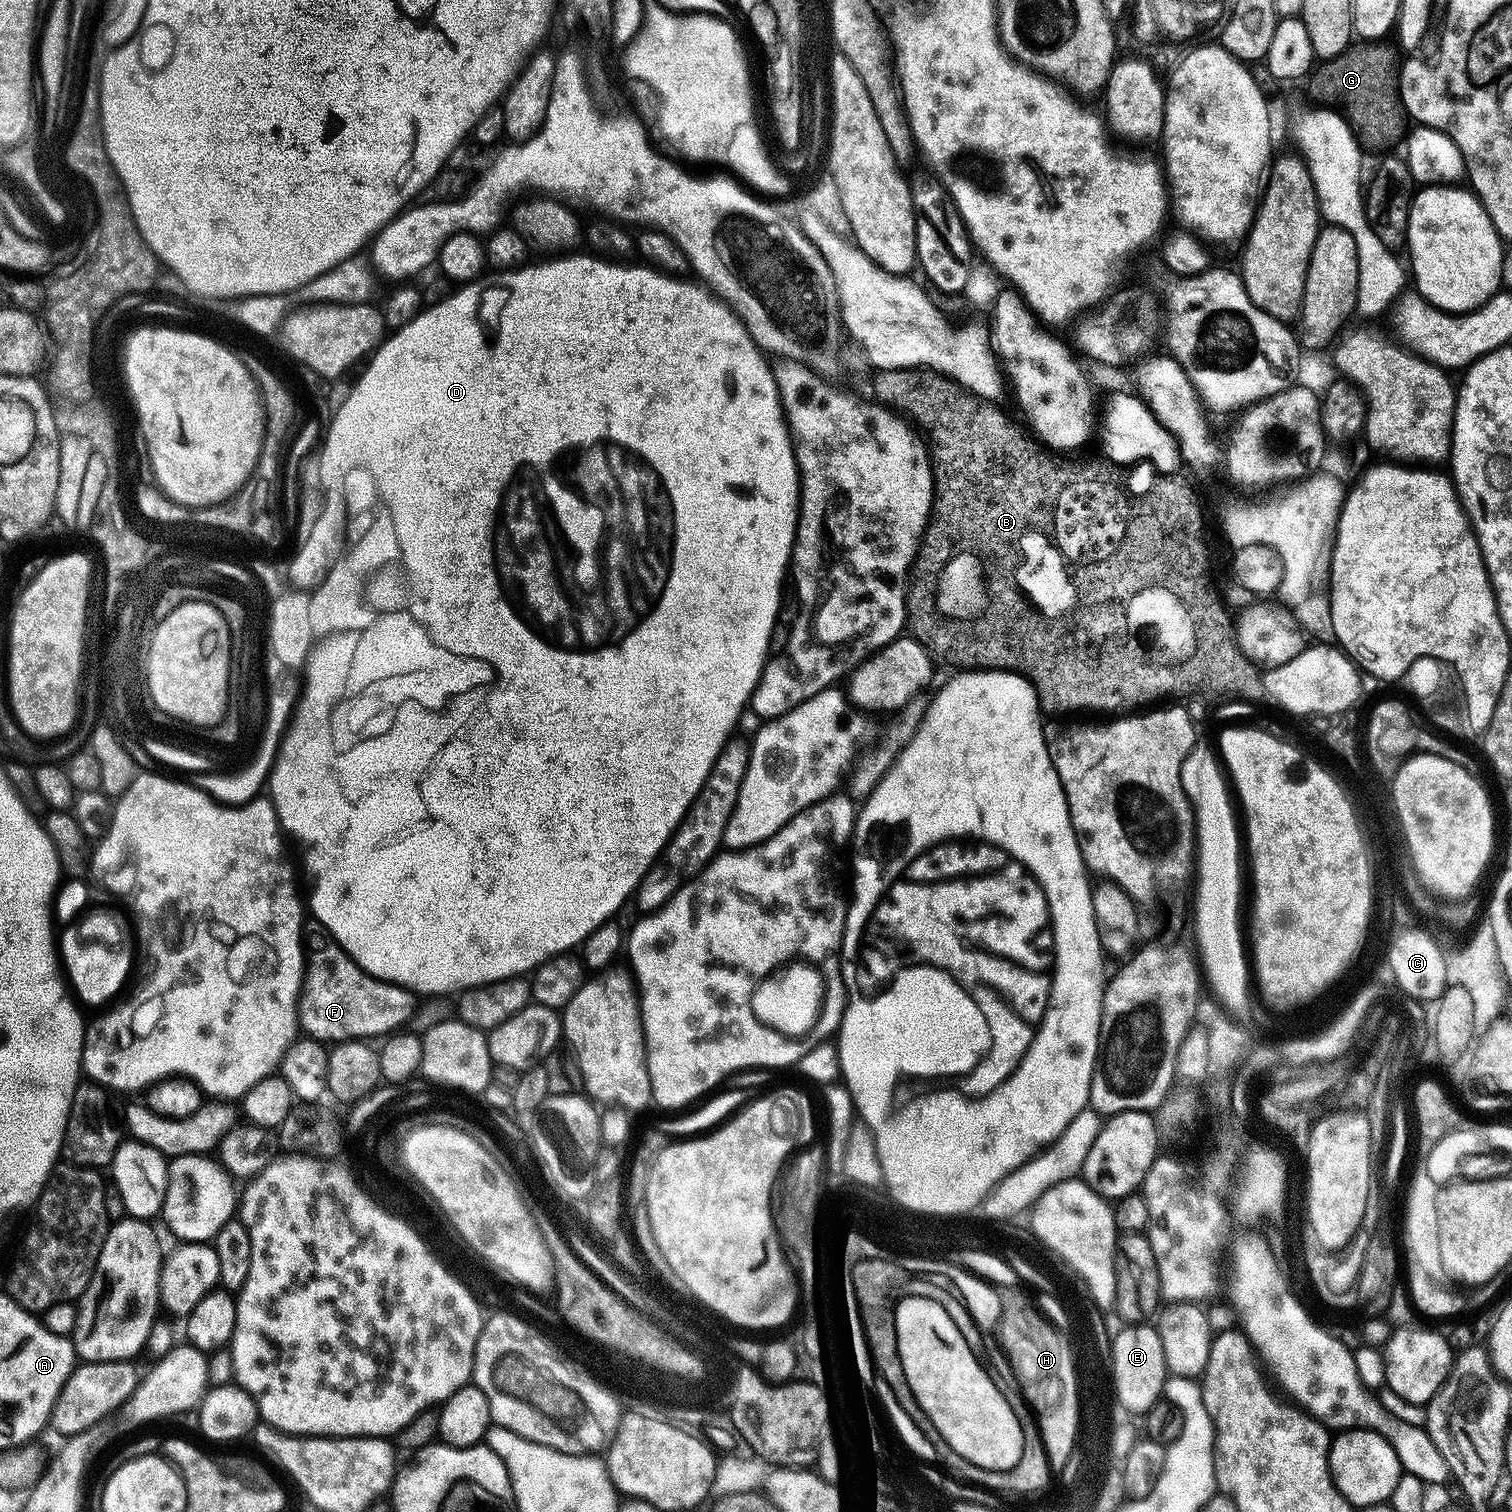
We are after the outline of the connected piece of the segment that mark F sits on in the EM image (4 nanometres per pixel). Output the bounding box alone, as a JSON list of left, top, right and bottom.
[300,919,417,1042]

